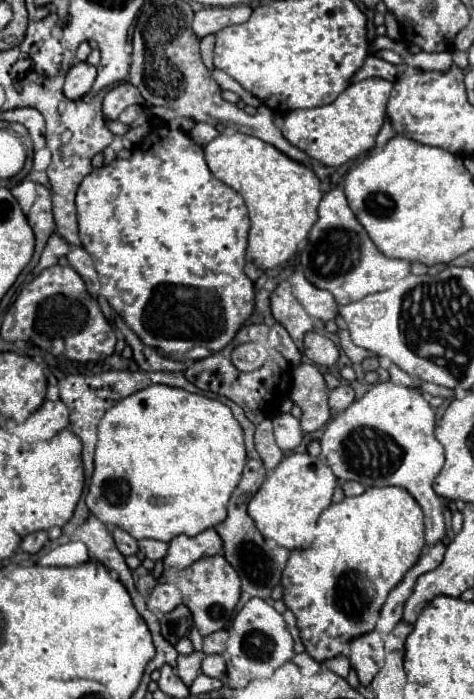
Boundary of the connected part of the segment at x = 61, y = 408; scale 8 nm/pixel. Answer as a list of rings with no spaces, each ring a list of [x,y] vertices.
[[[44,400],[44,404],[28,416],[28,420],[16,426],[16,434],[24,442],[40,442],[50,440],[54,434],[64,430],[70,424],[68,408],[62,400]]]

